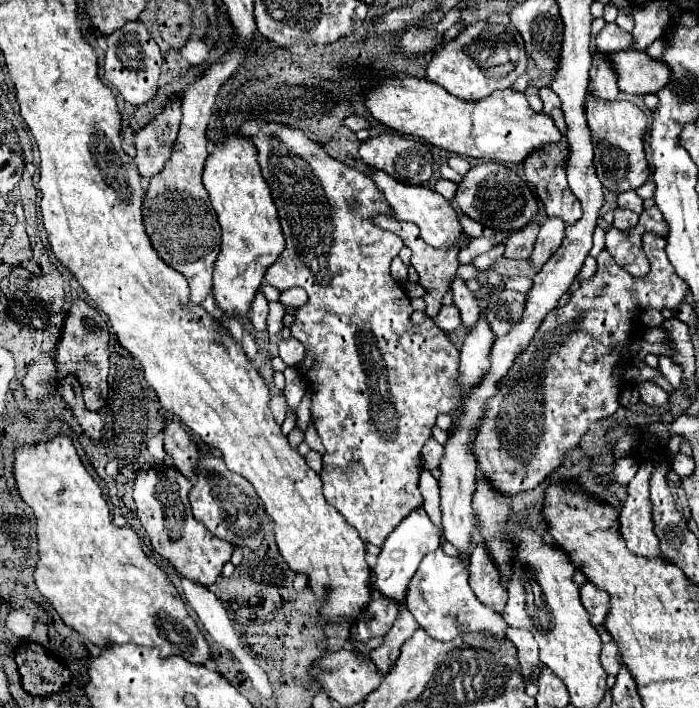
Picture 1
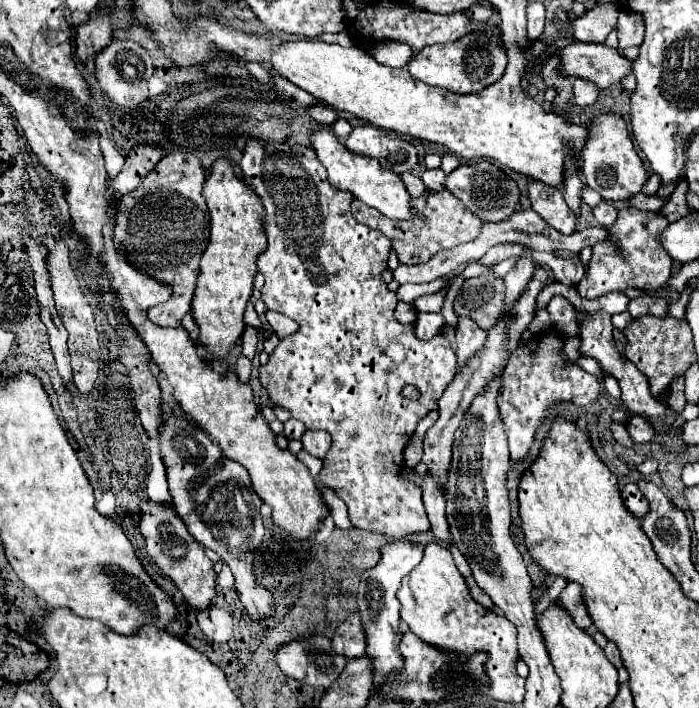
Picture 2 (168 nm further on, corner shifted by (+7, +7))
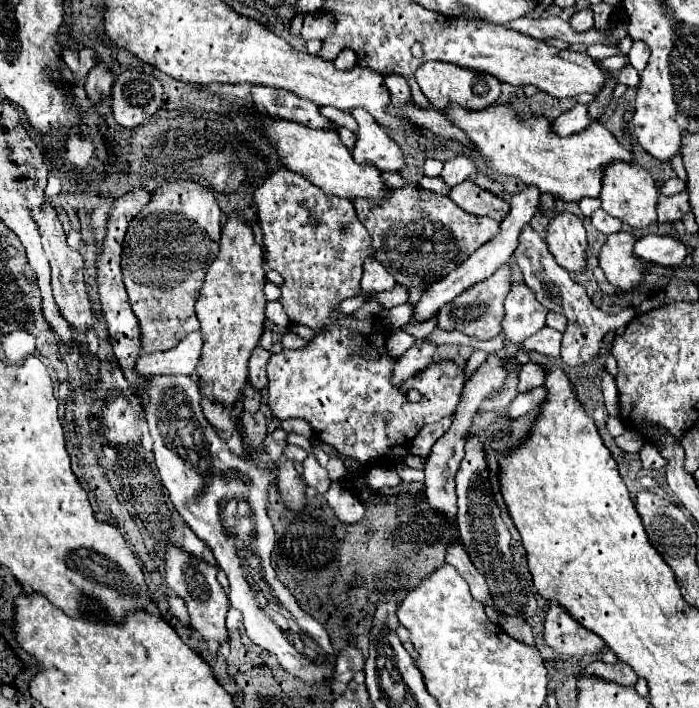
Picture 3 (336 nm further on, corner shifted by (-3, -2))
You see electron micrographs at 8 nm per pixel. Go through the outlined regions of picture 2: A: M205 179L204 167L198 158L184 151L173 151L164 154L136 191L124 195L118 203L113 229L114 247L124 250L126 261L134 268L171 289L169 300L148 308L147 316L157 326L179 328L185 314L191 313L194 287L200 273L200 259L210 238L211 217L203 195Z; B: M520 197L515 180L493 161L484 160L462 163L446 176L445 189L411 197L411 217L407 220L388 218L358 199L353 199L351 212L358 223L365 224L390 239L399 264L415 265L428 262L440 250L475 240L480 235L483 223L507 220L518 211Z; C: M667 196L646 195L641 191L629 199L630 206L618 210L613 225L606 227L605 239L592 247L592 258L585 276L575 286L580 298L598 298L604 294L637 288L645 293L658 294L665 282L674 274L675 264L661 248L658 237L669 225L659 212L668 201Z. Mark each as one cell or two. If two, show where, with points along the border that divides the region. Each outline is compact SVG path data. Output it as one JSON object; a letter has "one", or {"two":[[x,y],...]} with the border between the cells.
{"A":"one","B":{"two":[[444,189],[453,193],[483,222]]},"C":{"two":[[630,206],[633,205],[639,209],[658,212]]}}

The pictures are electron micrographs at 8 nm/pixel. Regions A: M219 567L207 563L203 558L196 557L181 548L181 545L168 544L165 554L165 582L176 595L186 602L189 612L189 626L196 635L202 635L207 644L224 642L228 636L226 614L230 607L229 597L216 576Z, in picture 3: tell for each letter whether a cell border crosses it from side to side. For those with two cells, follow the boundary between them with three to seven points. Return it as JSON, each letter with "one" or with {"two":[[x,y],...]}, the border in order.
{"A":"one"}

